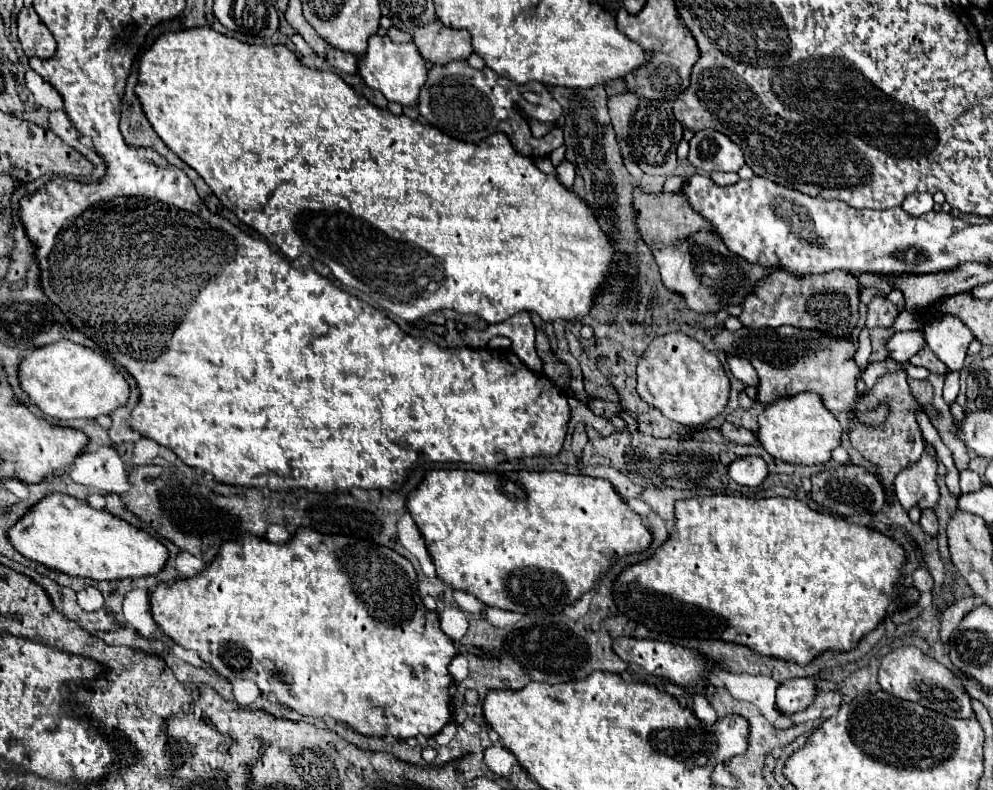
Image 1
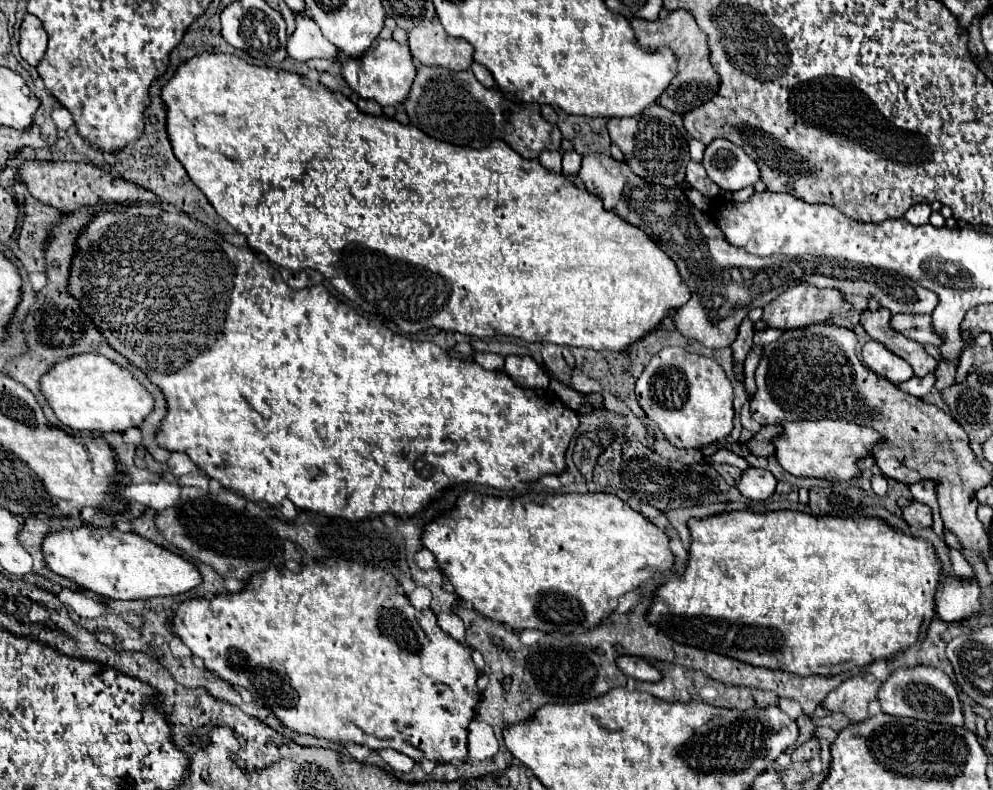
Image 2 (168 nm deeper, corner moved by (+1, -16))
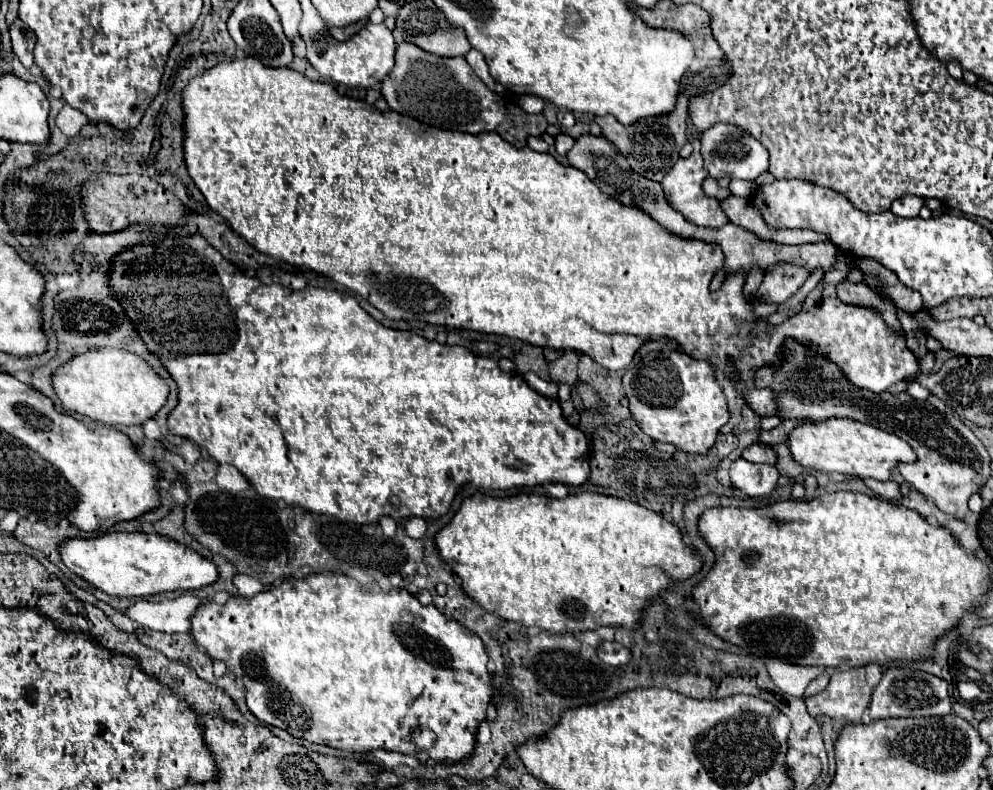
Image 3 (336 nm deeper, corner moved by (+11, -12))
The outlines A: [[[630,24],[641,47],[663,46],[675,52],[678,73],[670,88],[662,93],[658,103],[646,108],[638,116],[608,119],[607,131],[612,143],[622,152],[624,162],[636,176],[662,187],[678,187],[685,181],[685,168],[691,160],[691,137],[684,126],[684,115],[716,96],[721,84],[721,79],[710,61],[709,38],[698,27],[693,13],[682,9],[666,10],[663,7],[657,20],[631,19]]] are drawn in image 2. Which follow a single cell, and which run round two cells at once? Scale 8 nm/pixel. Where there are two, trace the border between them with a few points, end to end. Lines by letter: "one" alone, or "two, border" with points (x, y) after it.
A: two, border (659, 102), (661, 105), (677, 110), (683, 115)

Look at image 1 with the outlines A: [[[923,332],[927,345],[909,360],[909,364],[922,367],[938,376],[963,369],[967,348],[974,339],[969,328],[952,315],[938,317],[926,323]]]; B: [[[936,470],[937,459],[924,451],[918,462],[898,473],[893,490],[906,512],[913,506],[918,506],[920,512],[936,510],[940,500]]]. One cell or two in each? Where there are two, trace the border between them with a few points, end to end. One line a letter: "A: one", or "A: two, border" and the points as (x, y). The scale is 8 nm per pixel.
A: two, border (927, 344), (931, 351), (951, 371)
B: one

